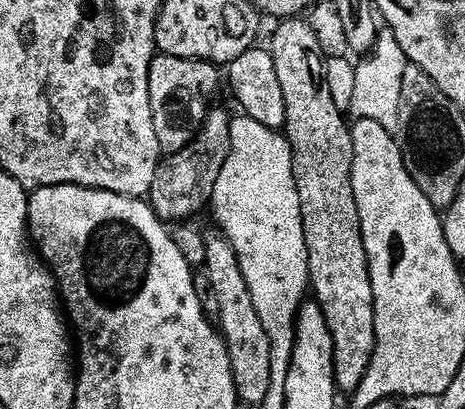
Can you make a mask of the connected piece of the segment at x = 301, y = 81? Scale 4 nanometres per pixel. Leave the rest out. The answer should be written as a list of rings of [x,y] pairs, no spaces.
[[[303,17],[284,19],[276,27],[279,28],[271,39],[269,50],[287,106],[285,134],[291,140],[293,173],[301,200],[308,265],[311,267],[310,290],[315,293],[314,302],[325,313],[333,337],[336,388],[340,392],[353,393],[361,385],[369,361],[373,361],[375,306],[353,193],[351,127],[343,120],[346,119],[344,112],[335,104],[336,92],[331,91],[328,83],[318,33]]]

